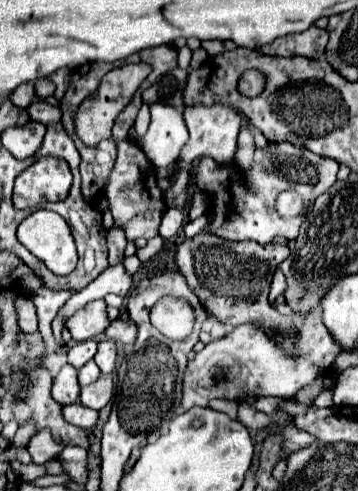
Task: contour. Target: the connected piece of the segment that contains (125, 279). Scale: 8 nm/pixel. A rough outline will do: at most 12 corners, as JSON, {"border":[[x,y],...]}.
{"border":[[124,266],[106,268],[90,286],[76,292],[52,322],[60,344],[62,322],[86,302],[106,294],[126,296],[132,276]]}

